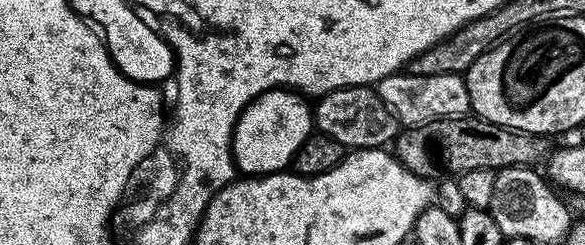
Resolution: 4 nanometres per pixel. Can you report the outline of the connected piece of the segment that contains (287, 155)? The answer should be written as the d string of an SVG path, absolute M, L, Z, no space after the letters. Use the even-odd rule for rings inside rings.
M289 88L266 90L244 107L234 125L234 165L246 176L285 171L293 163L300 144L304 144L311 132L312 106L301 93Z

